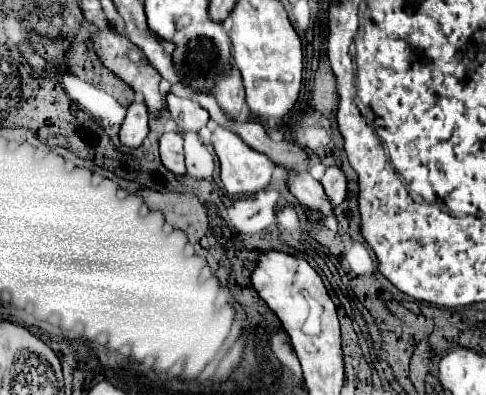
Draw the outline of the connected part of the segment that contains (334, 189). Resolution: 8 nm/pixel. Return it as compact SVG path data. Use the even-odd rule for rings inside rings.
M329 167L325 171L325 175L321 177L321 185L323 185L327 199L333 207L339 205L347 195L347 181L345 181L345 175L341 173L339 167Z

